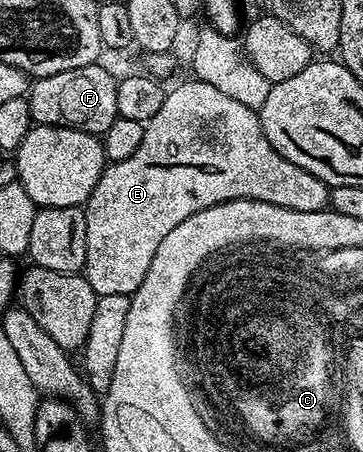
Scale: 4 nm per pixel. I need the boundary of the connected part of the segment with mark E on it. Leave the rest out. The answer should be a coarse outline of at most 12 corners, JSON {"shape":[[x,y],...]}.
{"shape":[[189,81],[86,202],[84,276],[134,294],[176,224],[331,187],[255,111]]}

